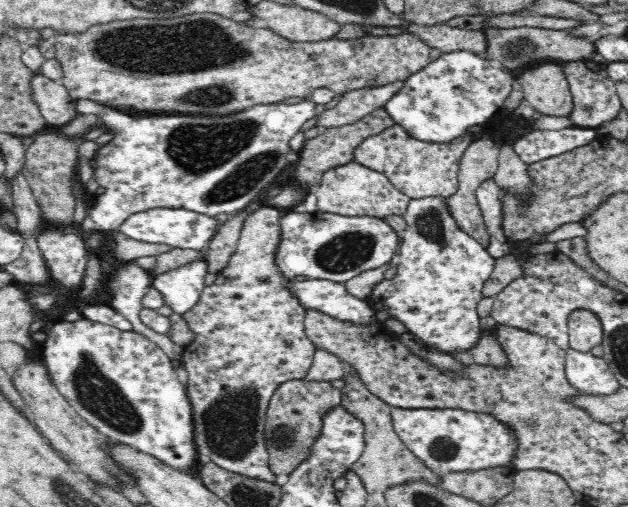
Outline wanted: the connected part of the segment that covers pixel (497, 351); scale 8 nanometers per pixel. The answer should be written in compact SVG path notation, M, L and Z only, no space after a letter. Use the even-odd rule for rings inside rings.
M482 330L478 343L463 352L450 352L452 359L470 365L471 363L507 366L508 361L502 346L495 339L492 330Z

